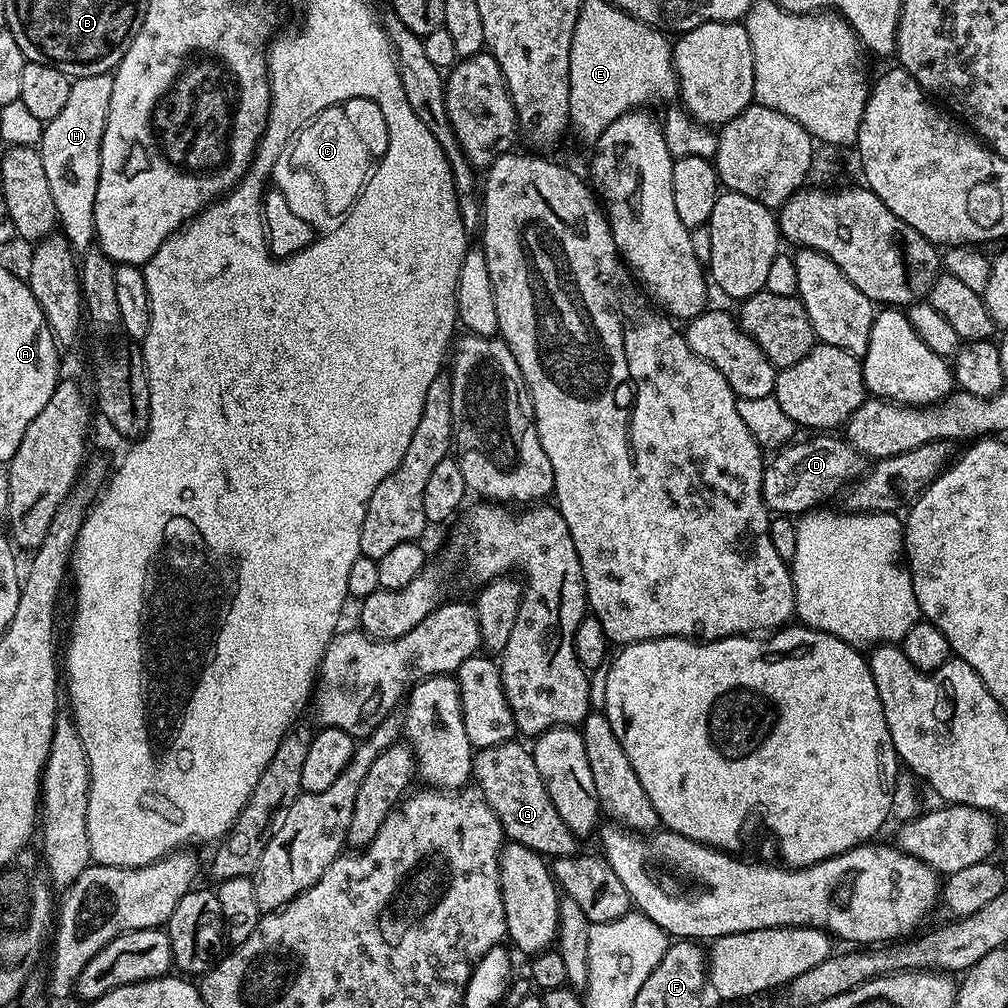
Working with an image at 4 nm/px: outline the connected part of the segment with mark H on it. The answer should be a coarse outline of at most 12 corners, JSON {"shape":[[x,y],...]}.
{"shape":[[111,75],[73,79],[38,145],[59,231],[96,239]]}

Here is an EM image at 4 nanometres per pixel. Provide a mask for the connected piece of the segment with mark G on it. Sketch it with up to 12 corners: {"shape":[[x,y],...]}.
{"shape":[[527,747],[479,749],[475,787],[505,837],[577,855]]}

